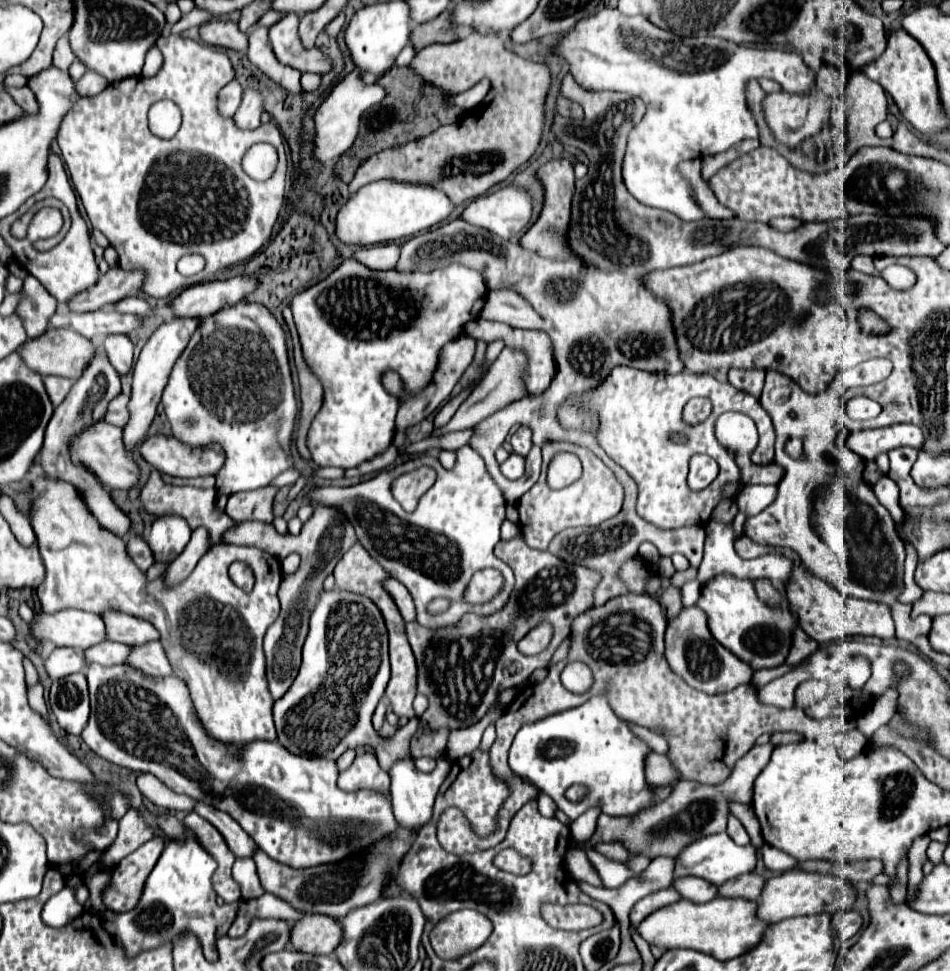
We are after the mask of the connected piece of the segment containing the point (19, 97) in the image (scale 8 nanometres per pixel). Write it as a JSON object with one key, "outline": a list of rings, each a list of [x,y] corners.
{"outline":[[[27,85],[21,87],[21,89],[7,89],[7,93],[9,93],[9,95],[15,99],[15,103],[21,105],[27,113],[37,113],[37,111],[39,111],[39,103],[37,103],[33,91],[31,91]]]}

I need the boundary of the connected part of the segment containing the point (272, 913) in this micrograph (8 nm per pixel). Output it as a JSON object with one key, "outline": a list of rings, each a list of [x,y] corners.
{"outline":[[[263,893],[257,899],[239,899],[237,917],[229,929],[229,937],[245,935],[251,925],[251,917],[275,917],[285,921],[297,921],[301,913],[271,893]]]}

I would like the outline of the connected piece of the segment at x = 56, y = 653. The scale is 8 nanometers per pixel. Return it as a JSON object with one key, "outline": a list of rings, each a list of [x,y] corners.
{"outline":[[[61,647],[61,649],[53,649],[53,653],[47,657],[45,661],[45,671],[51,679],[61,679],[67,677],[71,673],[83,671],[85,659],[81,651],[75,651],[71,647]]]}

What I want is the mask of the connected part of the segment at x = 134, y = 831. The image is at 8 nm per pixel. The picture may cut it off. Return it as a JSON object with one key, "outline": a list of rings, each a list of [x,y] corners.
{"outline":[[[129,809],[119,819],[119,835],[115,843],[101,855],[101,861],[107,867],[115,867],[123,857],[133,853],[137,847],[141,847],[145,841],[153,837],[153,829],[141,819],[141,815],[133,809]]]}

